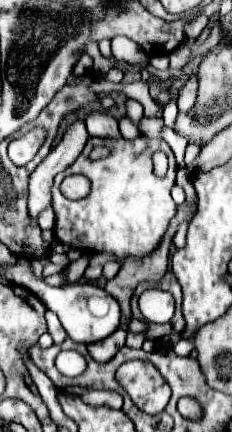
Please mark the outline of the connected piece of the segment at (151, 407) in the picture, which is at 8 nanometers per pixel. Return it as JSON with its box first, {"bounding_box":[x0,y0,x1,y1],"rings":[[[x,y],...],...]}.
{"bounding_box":[116,360,170,414],"rings":[[[144,360],[124,362],[116,372],[116,380],[146,414],[158,414],[166,408],[170,388],[154,364]]]}

